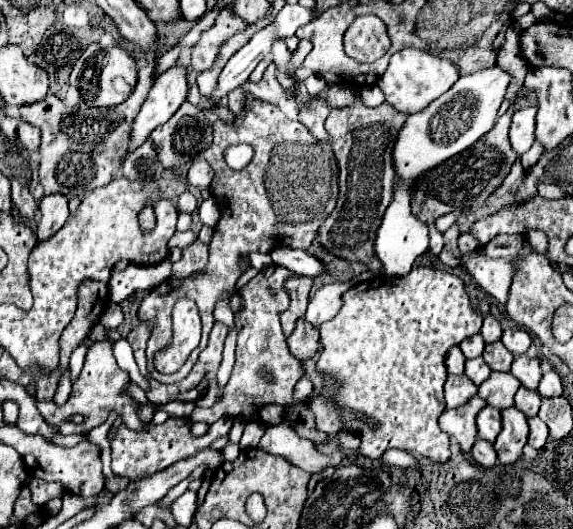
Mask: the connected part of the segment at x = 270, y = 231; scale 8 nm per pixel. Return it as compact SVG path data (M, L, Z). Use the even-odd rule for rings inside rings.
M257 99L247 101L247 111L235 117L235 127L227 127L223 121L213 123L213 145L205 151L205 161L215 171L209 189L221 207L221 219L209 243L209 263L205 271L185 279L167 279L167 283L151 289L141 299L137 313L141 323L151 325L151 335L147 341L147 369L149 375L161 383L177 383L185 373L191 371L199 353L207 347L209 331L215 325L215 305L223 295L235 293L237 279L249 269L249 255L253 251L271 253L277 247L307 249L319 235L323 219L327 219L327 215L335 209L339 195L339 165L335 163L331 145L327 141L315 139L307 127L303 127L303 123L287 119L275 105ZM239 143L251 145L255 155L245 169L233 171L225 163L225 151L227 147ZM183 295L195 299L203 321L203 335L199 347L191 351L183 367L165 375L155 371L153 358L157 351L165 349L173 339L171 307L173 299Z

